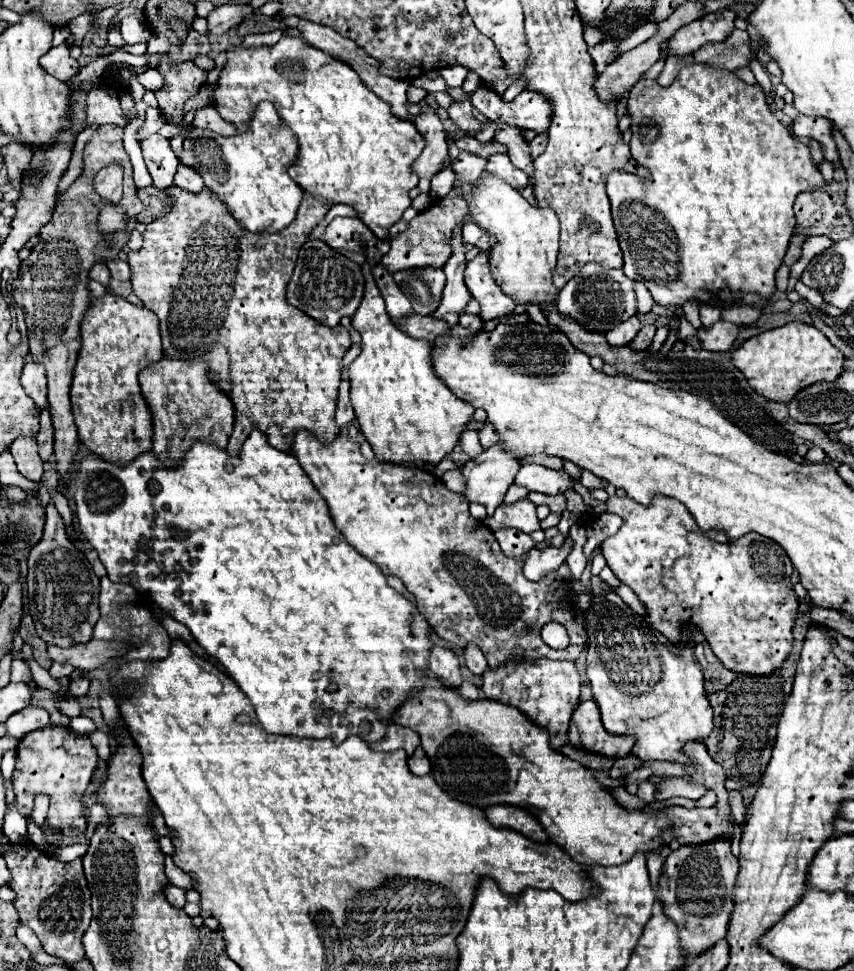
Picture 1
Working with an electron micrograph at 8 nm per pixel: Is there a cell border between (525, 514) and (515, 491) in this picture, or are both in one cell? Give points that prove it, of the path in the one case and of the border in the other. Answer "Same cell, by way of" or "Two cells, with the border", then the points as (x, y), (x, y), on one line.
Two cells, with the border (503, 503), (506, 505), (511, 505), (517, 502), (517, 500), (522, 500), (523, 498), (527, 497)

